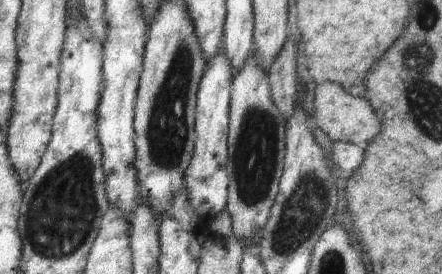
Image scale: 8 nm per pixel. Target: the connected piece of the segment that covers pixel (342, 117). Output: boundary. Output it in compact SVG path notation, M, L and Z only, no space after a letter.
M323 82L316 86L313 120L332 142L341 140L363 146L380 130L380 120L373 107L362 97L348 94L337 82Z

